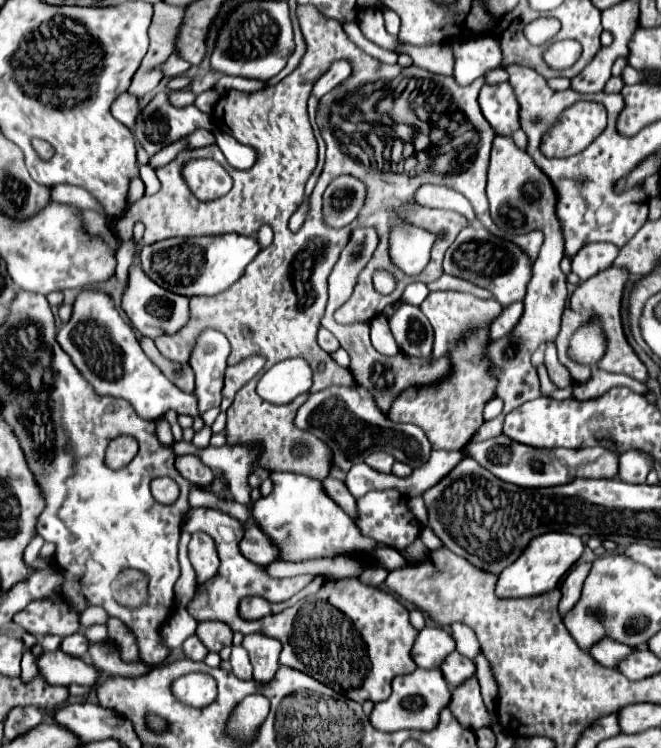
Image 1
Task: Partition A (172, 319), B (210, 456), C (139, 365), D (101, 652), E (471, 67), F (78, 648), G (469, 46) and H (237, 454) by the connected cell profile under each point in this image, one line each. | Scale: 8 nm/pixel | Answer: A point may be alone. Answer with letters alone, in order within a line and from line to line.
A
B H
C
D
E G
F

